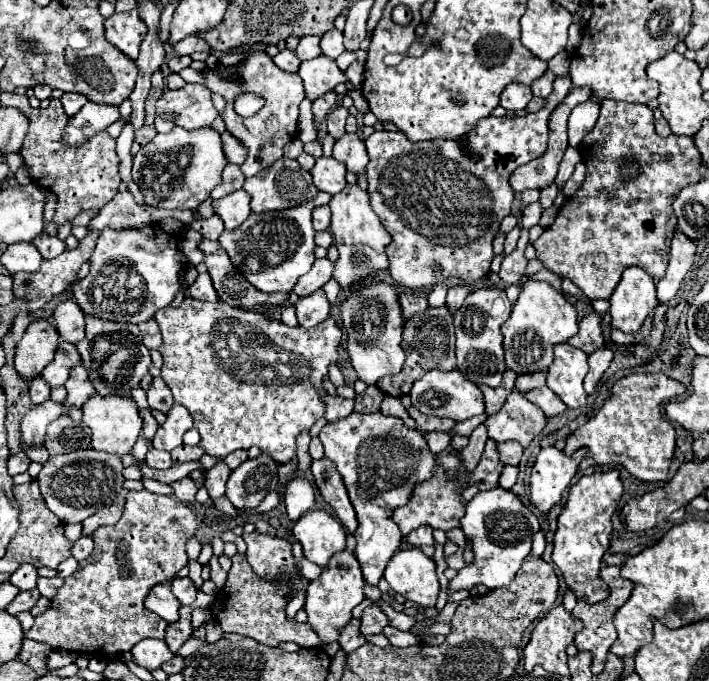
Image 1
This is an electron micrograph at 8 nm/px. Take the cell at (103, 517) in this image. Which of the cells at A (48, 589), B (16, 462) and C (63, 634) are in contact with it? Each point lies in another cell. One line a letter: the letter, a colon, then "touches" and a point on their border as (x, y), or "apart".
A: apart
B: apart
C: touches (117, 520)

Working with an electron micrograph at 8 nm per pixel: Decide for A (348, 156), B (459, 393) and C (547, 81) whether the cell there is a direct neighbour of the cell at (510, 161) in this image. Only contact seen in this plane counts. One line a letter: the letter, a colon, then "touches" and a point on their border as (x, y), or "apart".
A: touches (367, 155)
B: apart
C: touches (552, 87)

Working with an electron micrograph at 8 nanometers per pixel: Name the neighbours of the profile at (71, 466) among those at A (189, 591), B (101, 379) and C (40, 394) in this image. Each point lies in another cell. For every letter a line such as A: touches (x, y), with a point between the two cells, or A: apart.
A: apart
B: apart
C: apart

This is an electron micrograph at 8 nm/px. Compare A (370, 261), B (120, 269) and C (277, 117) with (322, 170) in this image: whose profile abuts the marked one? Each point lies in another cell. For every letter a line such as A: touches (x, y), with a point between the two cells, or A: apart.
A: touches (340, 191)
B: apart
C: apart

